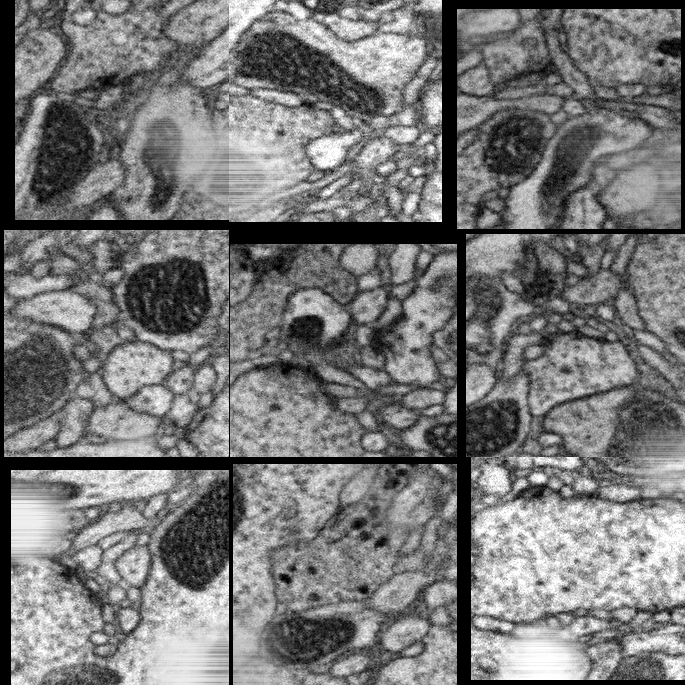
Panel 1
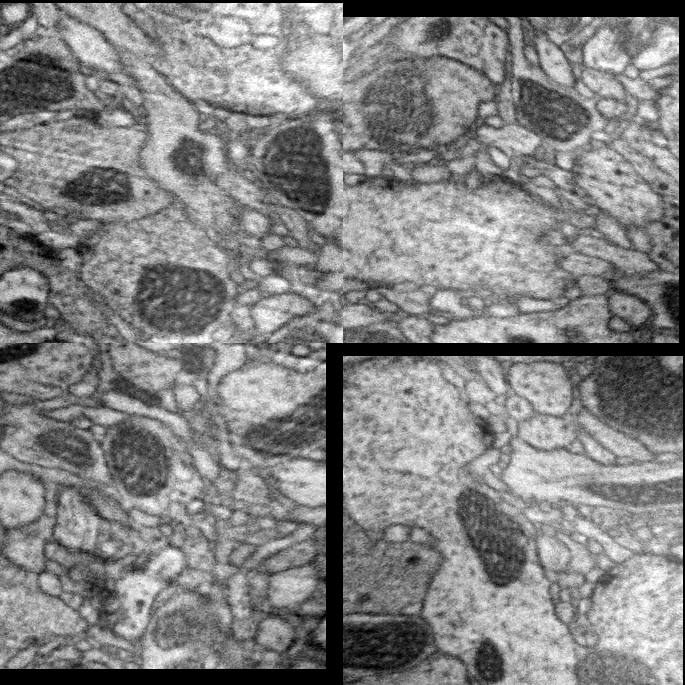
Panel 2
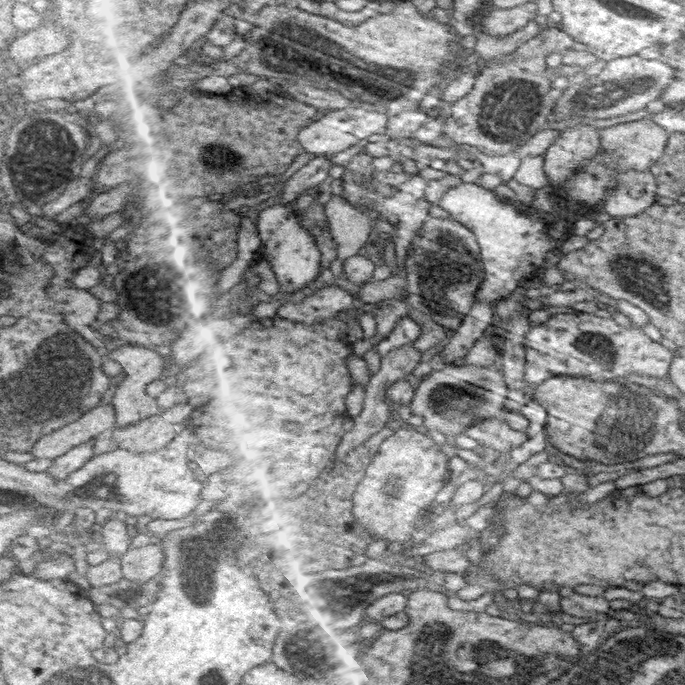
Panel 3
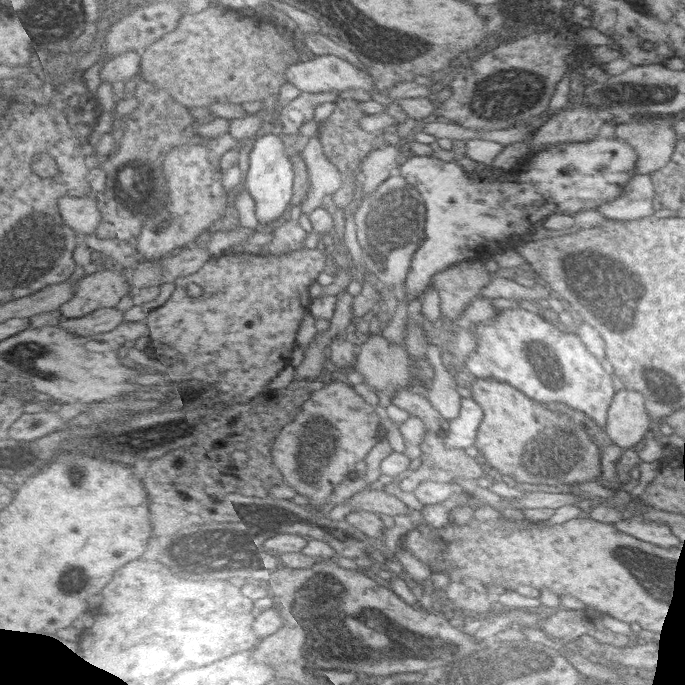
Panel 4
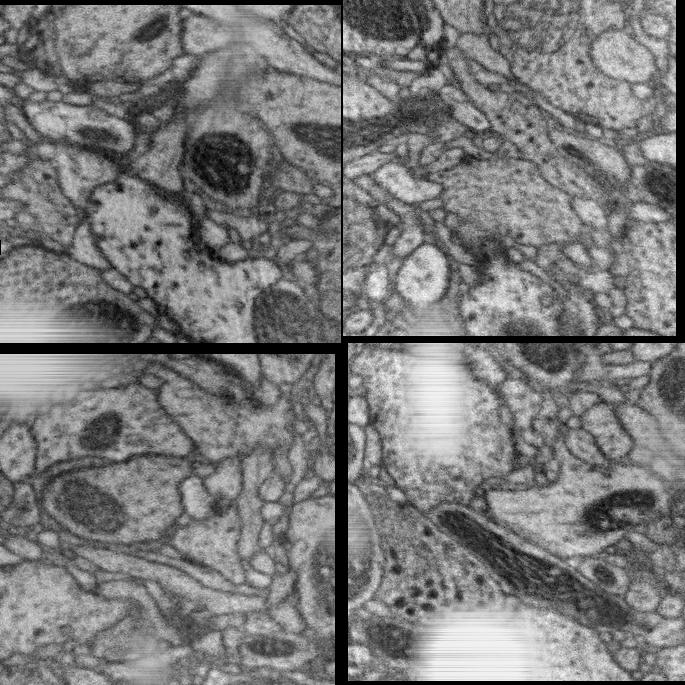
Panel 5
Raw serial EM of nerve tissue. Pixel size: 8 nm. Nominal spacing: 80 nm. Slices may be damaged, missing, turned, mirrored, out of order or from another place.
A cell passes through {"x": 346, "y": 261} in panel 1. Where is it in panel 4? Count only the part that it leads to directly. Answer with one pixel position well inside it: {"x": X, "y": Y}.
{"x": 325, "y": 178}

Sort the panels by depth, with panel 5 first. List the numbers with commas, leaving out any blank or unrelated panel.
5, 4, 3, 2, 1

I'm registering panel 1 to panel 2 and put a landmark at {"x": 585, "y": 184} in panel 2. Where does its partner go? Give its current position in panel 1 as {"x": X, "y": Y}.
{"x": 449, "y": 502}

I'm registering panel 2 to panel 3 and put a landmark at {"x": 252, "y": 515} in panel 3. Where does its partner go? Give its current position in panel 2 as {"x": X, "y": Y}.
{"x": 436, "y": 524}

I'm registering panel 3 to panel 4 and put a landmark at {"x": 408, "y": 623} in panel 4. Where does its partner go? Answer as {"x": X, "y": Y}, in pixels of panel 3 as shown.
{"x": 527, "y": 642}

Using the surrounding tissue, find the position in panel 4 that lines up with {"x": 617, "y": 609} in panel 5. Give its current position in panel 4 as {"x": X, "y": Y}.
{"x": 17, "y": 451}

